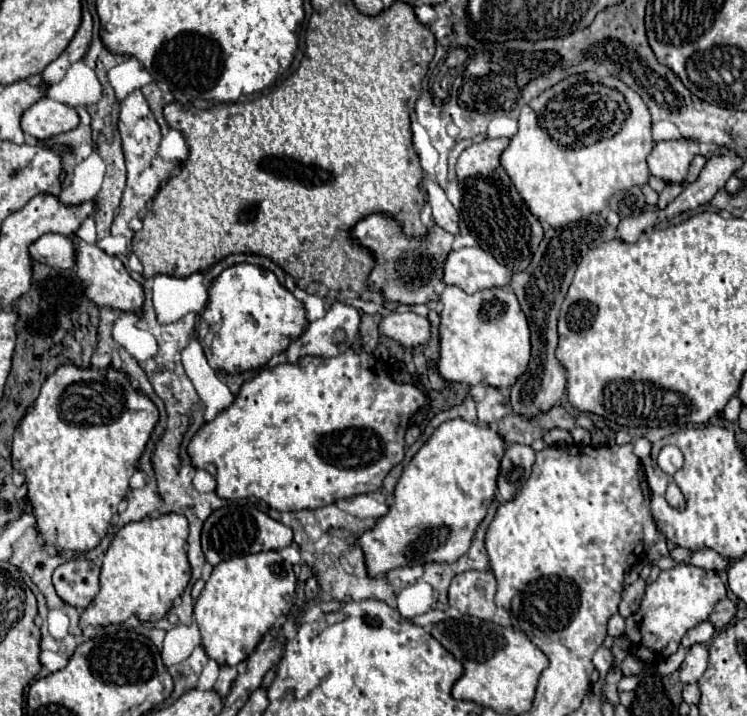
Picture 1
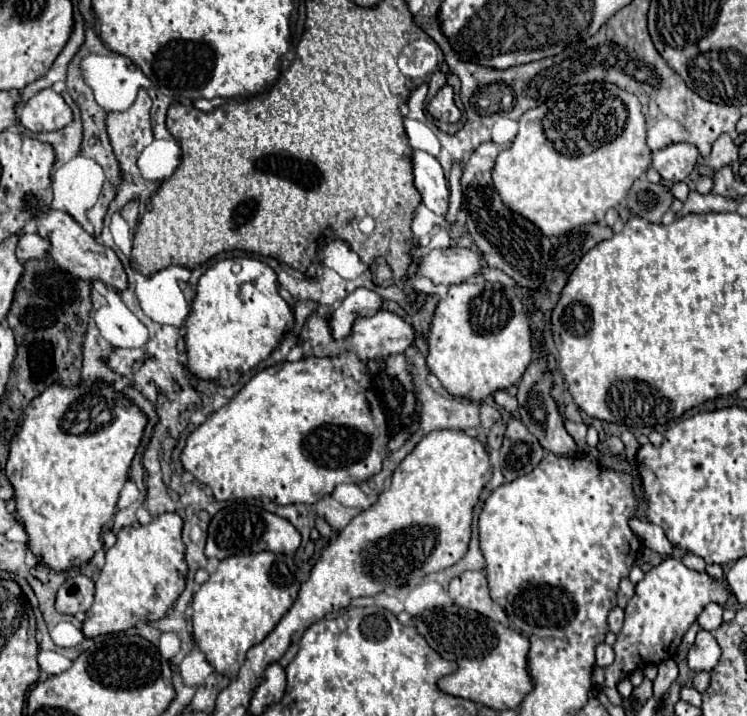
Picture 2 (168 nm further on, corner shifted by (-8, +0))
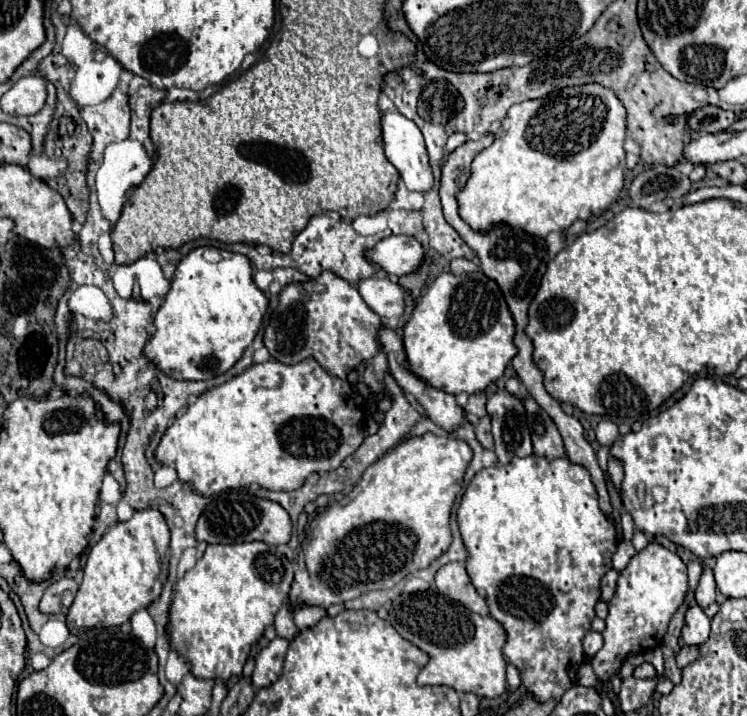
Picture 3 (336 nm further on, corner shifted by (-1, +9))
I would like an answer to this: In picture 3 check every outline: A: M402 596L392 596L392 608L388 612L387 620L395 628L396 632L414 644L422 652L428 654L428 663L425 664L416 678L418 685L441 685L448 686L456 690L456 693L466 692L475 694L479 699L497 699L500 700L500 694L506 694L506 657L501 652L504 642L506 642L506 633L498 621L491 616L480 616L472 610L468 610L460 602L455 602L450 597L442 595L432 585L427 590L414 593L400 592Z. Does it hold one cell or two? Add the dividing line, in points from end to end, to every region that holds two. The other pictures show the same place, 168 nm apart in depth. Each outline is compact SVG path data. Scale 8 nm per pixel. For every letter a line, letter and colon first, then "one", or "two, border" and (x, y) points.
A: one

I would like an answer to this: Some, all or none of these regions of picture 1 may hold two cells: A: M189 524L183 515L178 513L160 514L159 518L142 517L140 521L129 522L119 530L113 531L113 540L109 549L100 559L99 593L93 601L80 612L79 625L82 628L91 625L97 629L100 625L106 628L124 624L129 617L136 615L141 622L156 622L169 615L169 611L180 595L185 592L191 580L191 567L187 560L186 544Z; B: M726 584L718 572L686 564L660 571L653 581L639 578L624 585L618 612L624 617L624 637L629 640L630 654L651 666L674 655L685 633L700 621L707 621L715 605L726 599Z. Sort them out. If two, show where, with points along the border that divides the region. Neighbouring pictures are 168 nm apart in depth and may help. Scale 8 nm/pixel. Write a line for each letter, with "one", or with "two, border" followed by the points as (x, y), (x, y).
A: one
B: two, border (646, 582), (634, 611), (624, 618)

